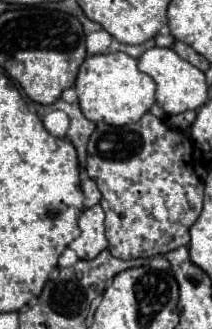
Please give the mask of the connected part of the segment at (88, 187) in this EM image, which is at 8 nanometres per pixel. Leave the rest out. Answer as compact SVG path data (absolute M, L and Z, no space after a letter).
M85 177L85 179L81 181L81 189L83 189L83 193L85 193L85 207L93 207L93 205L100 203L102 195L99 193L99 189L97 189L97 185L95 185L93 179Z

